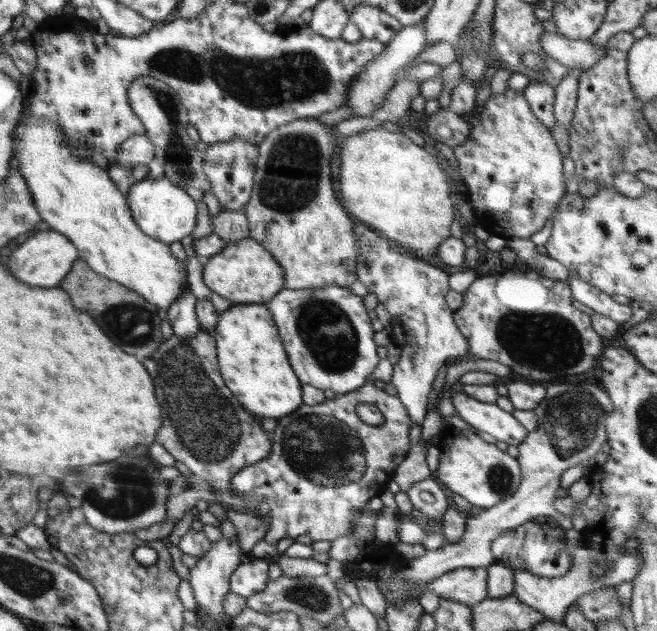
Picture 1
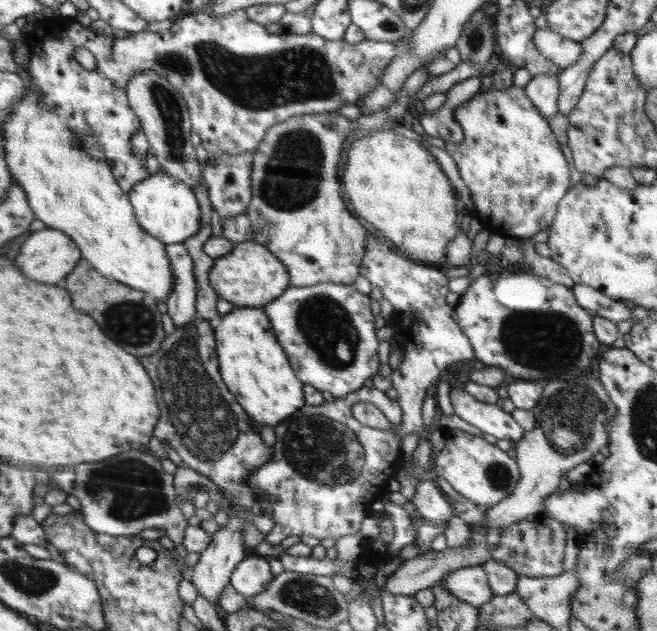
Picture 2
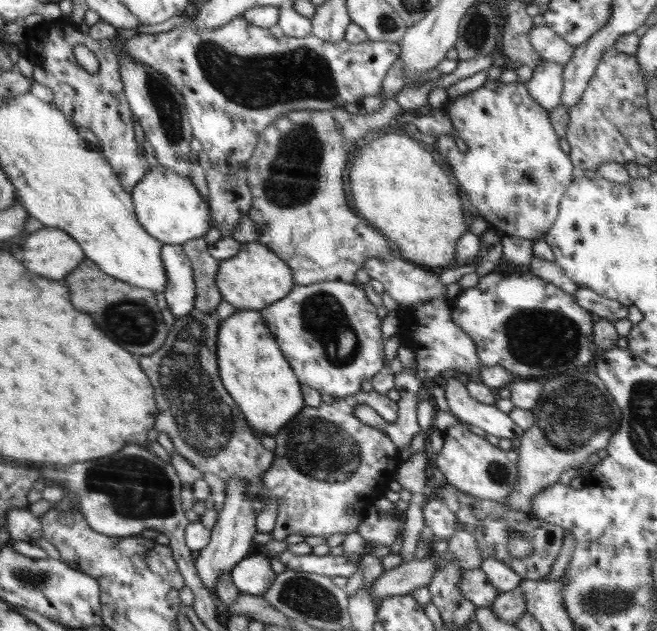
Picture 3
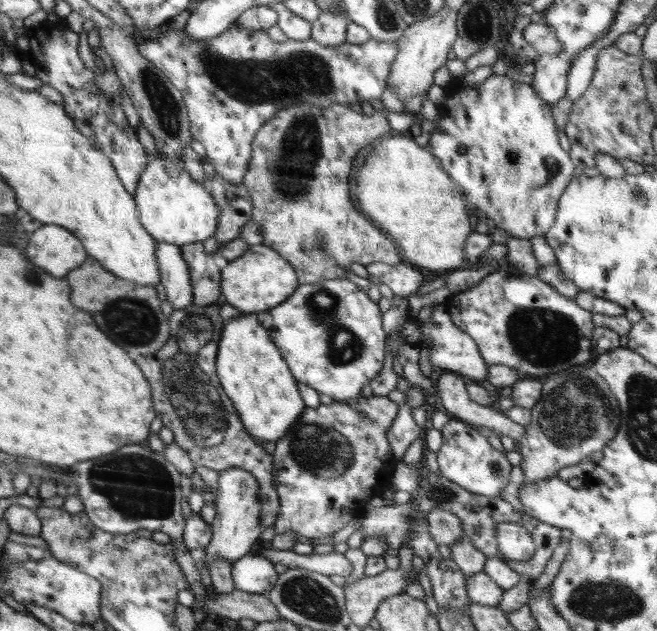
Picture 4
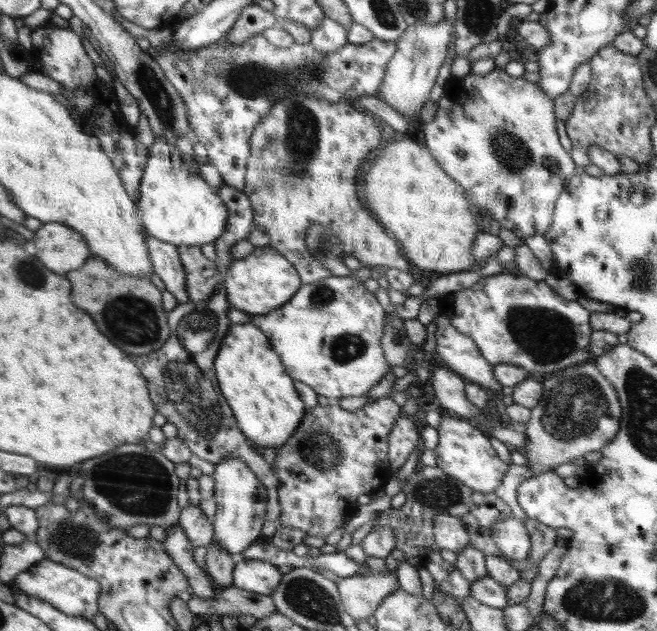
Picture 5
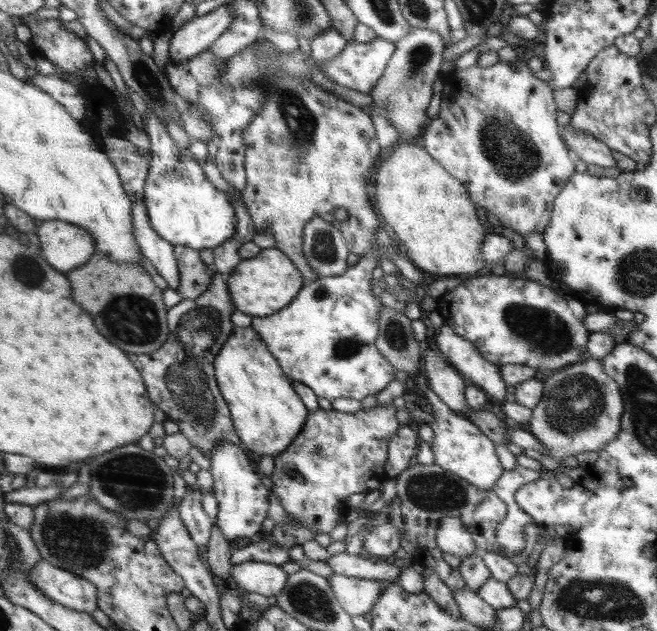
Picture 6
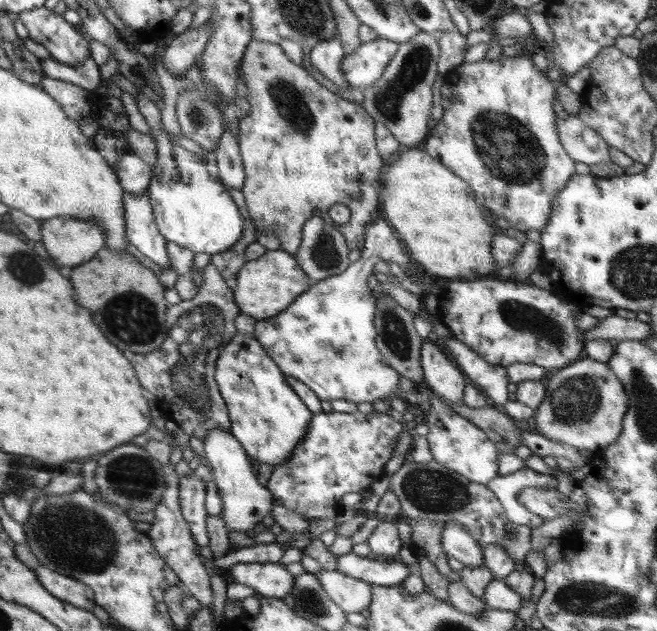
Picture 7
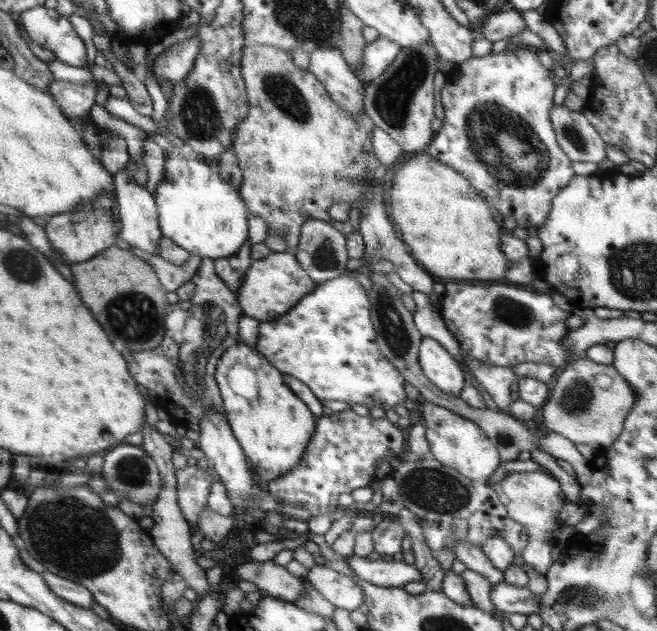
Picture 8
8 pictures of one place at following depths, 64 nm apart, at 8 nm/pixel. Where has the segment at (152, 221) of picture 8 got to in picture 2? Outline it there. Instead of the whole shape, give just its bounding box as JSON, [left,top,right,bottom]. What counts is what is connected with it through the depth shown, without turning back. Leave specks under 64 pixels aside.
[166,243,197,329]

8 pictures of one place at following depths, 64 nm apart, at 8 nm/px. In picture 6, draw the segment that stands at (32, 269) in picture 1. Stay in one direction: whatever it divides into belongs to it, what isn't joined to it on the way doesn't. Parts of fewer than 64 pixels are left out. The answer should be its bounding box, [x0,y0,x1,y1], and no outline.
[36,221,96,274]

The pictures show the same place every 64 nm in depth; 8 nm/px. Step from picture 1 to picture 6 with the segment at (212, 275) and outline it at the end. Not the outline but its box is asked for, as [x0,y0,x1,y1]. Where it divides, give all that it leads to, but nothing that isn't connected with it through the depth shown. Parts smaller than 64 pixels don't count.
[226,247,306,317]

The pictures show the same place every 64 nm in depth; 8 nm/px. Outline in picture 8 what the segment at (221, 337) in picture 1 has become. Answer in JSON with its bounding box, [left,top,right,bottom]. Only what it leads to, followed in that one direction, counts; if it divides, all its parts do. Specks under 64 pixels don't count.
[215,339,317,482]

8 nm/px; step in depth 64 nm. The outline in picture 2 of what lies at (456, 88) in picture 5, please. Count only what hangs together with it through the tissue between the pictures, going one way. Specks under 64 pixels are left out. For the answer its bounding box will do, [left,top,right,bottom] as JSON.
[444,85,571,239]

